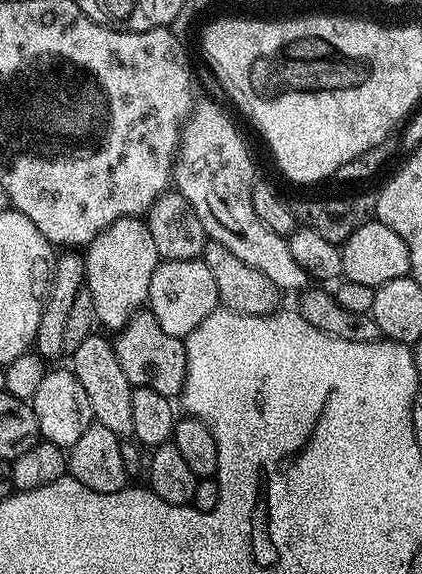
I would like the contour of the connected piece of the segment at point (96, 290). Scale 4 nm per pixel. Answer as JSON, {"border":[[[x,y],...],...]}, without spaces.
{"border":[[[125,216],[115,219],[85,247],[84,257],[84,290],[92,298],[99,323],[119,325],[135,307],[147,301],[148,288],[152,284],[152,272],[156,272],[160,259],[156,252],[156,244],[152,240],[152,232],[148,232],[141,217]]]}

